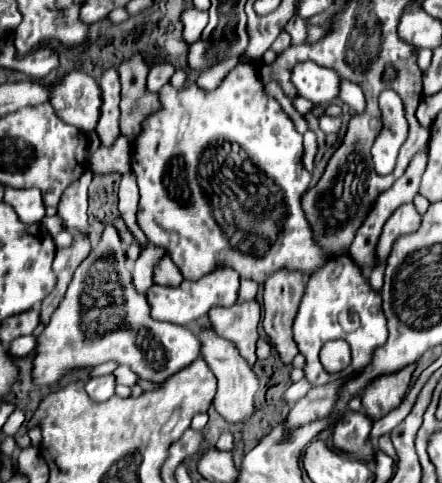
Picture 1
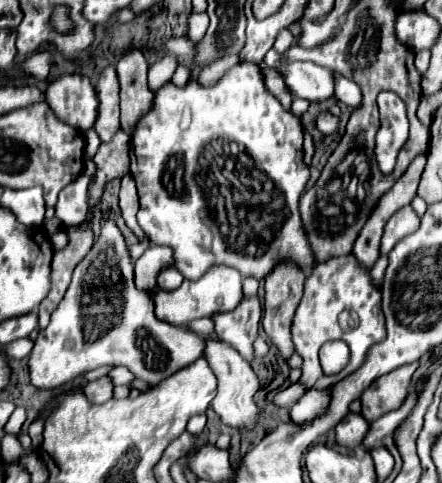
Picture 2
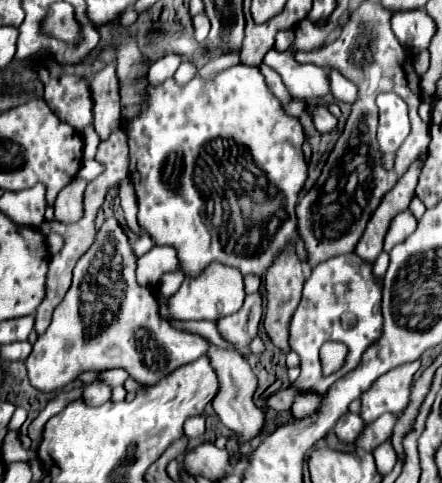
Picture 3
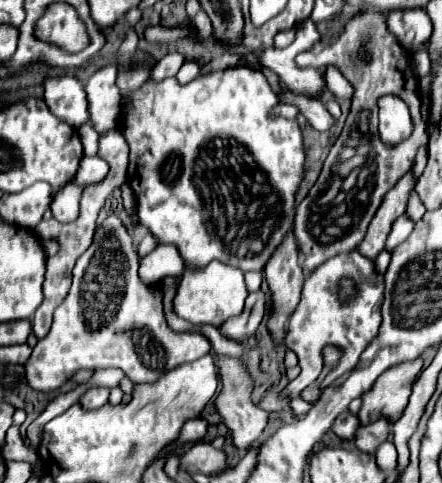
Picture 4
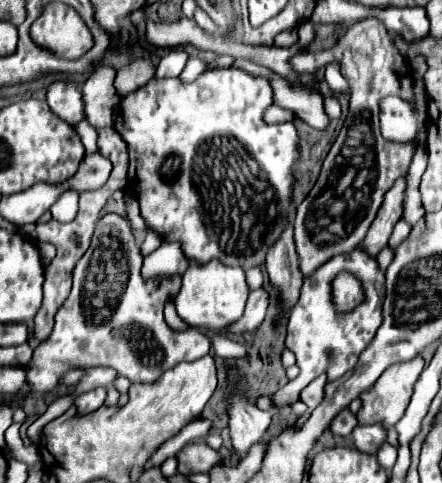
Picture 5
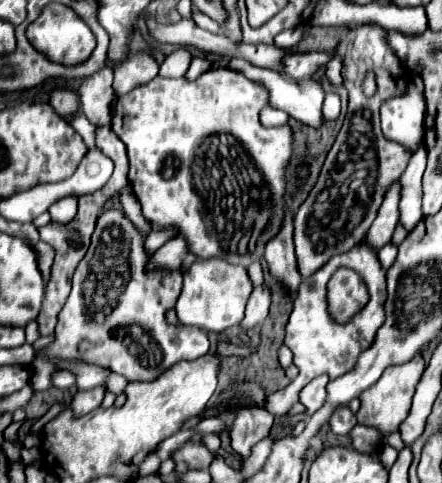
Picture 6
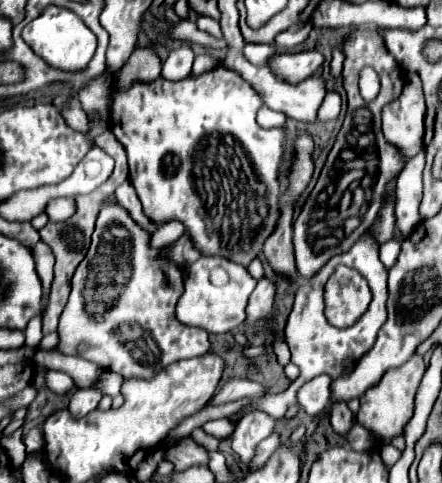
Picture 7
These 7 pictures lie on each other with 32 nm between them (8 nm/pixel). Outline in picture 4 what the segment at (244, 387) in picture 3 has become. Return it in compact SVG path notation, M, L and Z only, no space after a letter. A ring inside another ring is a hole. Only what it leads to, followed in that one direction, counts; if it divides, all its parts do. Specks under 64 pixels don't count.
M216 356L216 364L220 368L220 376L222 376L222 382L224 382L224 388L222 388L222 394L218 396L216 400L216 406L230 430L230 436L232 436L232 442L234 446L240 450L240 452L246 452L252 442L256 442L260 438L260 434L264 432L264 428L268 426L268 420L270 420L270 414L260 410L258 406L252 404L250 400L250 392L252 392L252 378L248 374L248 384L244 384L242 380L242 370L246 372L246 366L238 360L238 358L228 358L228 356Z

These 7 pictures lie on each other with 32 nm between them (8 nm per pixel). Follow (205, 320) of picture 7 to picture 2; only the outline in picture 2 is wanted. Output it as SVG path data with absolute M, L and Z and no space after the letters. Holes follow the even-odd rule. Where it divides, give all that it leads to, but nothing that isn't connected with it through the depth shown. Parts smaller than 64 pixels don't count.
M214 264L202 278L198 280L184 280L182 286L174 292L162 292L160 288L152 290L152 298L156 298L156 316L160 320L168 320L170 324L184 326L190 320L198 318L214 318L220 312L232 312L240 306L242 294L242 276L238 270L230 266Z

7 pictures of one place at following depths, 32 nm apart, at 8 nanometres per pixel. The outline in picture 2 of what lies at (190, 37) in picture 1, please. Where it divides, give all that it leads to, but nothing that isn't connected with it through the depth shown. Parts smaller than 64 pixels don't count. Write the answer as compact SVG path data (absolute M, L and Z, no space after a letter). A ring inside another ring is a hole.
M190 14L188 18L188 28L190 28L190 36L194 42L200 42L206 36L208 30L208 14Z

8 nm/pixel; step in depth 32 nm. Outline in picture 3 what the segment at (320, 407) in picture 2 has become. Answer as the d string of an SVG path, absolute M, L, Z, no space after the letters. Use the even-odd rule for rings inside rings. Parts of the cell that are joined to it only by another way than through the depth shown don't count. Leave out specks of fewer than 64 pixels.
M300 394L292 404L291 414L294 418L304 418L318 408L318 402L320 402L320 394L308 394L308 396Z

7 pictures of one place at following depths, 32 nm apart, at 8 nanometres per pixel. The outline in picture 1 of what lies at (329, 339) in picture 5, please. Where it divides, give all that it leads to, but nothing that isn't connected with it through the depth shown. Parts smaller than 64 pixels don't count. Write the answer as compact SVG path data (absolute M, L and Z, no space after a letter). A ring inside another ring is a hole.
M352 256L332 258L310 274L306 282L306 292L302 296L302 304L294 318L294 342L300 354L306 358L304 378L312 386L340 380L340 376L348 376L348 372L358 372L360 368L364 368L364 364L368 364L368 360L372 358L372 350L384 344L386 336L388 332L386 332L386 318L382 312L380 292L376 292L370 286L368 278L362 274L362 268L352 260ZM338 338L350 344L352 362L340 374L338 372L328 374L324 372L318 360L318 352L324 342L338 340Z

